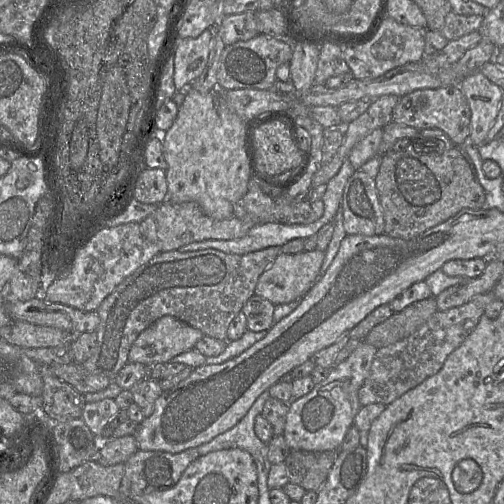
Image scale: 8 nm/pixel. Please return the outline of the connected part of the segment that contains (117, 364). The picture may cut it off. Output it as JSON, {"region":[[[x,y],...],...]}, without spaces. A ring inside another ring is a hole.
{"region":[[[270,246],[246,254],[228,254],[217,249],[202,249],[190,252],[172,250],[158,253],[133,274],[125,278],[96,310],[100,318],[96,329],[98,342],[93,355],[82,364],[84,369],[92,374],[105,375],[113,379],[129,362],[130,348],[139,334],[166,315],[189,324],[200,330],[204,335],[226,340],[229,325],[242,311],[247,300],[255,294],[255,287],[260,275],[281,253],[283,253],[281,246]]]}

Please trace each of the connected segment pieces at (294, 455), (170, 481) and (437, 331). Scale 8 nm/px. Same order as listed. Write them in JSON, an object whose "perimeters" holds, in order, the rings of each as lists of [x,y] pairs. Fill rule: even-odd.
{"perimeters":[[[[292,450],[284,461],[289,483],[316,493],[324,485],[338,450]]],[[[189,448],[180,453],[169,453],[158,450],[143,451],[138,449],[124,463],[125,471],[120,485],[121,500],[134,501],[134,499],[140,496],[173,487],[179,481],[189,464],[199,456],[200,454],[196,448]]],[[[486,292],[474,296],[461,306],[443,311],[438,310],[410,336],[379,348],[369,375],[358,391],[360,404],[362,406],[372,403],[388,405],[436,374],[447,357],[471,334],[484,314],[486,306],[494,299],[491,292]]]]}

